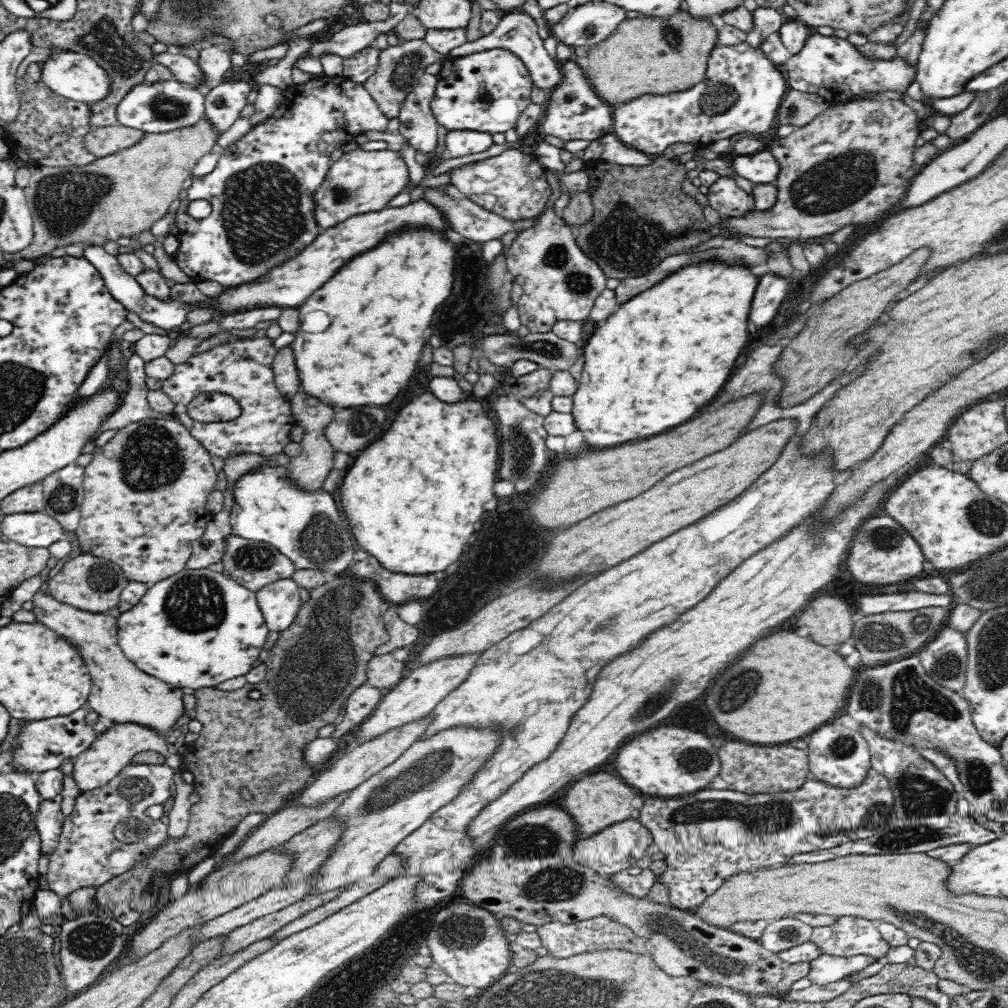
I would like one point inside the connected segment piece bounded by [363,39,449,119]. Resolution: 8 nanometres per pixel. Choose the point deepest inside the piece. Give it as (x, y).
(400, 66)

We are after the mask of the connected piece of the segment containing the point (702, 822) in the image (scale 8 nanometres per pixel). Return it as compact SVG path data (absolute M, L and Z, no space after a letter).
M870 768L866 778L860 786L856 788L837 788L830 786L825 782L819 780L807 780L800 788L793 791L775 792L772 794L756 793L746 794L740 791L734 791L730 789L717 790L717 789L704 789L698 790L698 792L692 792L692 794L686 794L678 798L650 798L646 800L646 804L642 806L642 812L640 812L640 818L638 821L642 825L647 826L650 833L652 833L652 842L656 848L664 854L664 860L668 865L668 869L664 874L656 877L656 882L661 882L661 886L666 886L669 891L669 904L683 911L693 910L698 907L710 894L714 894L714 891L718 890L722 886L723 882L726 882L730 876L734 876L736 873L742 872L754 872L762 868L777 868L779 865L784 864L786 860L790 860L794 854L804 854L805 852L821 851L822 849L832 848L840 846L841 844L857 841L872 836L875 831L878 831L881 827L884 827L888 821L893 817L893 794L890 788L888 779L880 774L877 770Z

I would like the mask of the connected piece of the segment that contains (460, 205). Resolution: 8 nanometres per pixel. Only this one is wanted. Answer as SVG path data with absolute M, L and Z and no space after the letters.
M428 188L426 193L420 198L426 201L430 201L430 203L436 205L436 207L440 208L442 212L444 212L444 218L448 220L450 226L452 226L452 230L458 232L460 235L473 240L474 242L488 242L490 240L500 239L501 236L504 236L506 232L519 232L521 233L523 230L528 228L532 228L532 226L536 226L539 219L536 217L523 218L512 221L510 219L506 219L492 211L490 209L486 209L478 203L472 202L470 199L460 199L454 198L454 196L450 196L448 192L443 192L440 188Z

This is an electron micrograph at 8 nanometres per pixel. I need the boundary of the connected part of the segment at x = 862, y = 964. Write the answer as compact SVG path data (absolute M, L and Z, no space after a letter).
M822 953L809 962L810 970L802 978L802 984L804 986L828 984L870 966L877 959L864 954L846 958Z

